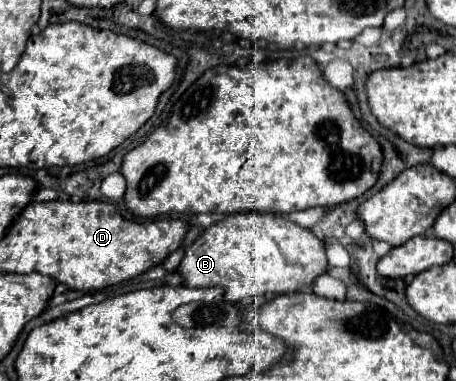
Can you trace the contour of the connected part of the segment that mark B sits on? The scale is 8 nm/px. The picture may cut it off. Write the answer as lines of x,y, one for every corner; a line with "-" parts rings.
239,212
239,214
229,214
223,220
205,228
203,234
185,248
177,272
183,278
183,286
189,288
221,286
225,302
245,302
255,296
277,296
277,294
299,292
305,284
309,288
311,282
321,272
325,272
325,268
327,268
325,248
321,246
321,240
311,230
305,230
281,216

